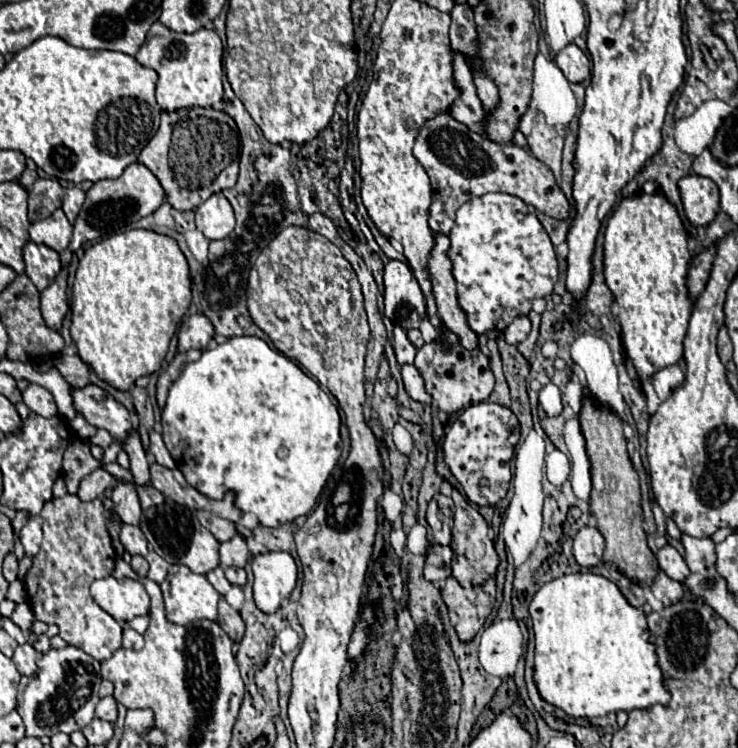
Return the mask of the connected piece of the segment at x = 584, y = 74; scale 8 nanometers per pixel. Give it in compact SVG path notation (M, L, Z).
M569 43L557 53L557 67L563 71L563 75L569 79L569 83L583 83L591 75L591 63L587 55L575 45Z

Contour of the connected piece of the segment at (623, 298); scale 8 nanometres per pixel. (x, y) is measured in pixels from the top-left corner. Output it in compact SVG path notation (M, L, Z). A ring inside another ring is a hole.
M639 191L631 197L621 197L617 209L607 221L603 249L605 283L611 289L617 305L621 307L619 323L625 353L633 361L639 379L651 377L655 371L673 365L683 357L683 337L687 333L687 323L693 309L693 301L689 299L685 287L685 277L691 261L691 253L687 249L687 231L679 219L677 209L661 191L655 191L651 195Z

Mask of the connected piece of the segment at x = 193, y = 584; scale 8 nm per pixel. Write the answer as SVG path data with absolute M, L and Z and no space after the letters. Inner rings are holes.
M171 565L167 579L161 583L169 621L187 625L193 619L217 619L219 593L207 577L193 573L185 565Z

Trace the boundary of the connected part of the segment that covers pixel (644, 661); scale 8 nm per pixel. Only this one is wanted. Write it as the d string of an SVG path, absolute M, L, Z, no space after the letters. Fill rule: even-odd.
M571 573L571 575L563 575L557 577L549 583L545 583L533 597L531 605L529 605L529 615L533 621L533 633L535 633L535 685L539 689L539 695L543 697L543 701L547 701L549 705L563 709L569 717L605 717L609 713L617 713L617 711L635 711L635 709L649 709L653 705L669 705L669 689L665 687L665 675L661 671L659 659L657 659L657 645L649 641L649 627L647 627L647 615L633 607L625 595L619 591L619 587L595 573Z

